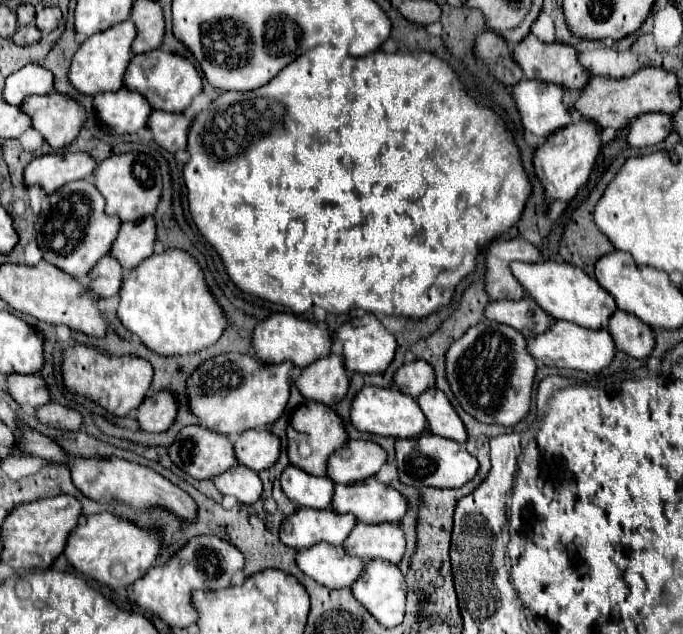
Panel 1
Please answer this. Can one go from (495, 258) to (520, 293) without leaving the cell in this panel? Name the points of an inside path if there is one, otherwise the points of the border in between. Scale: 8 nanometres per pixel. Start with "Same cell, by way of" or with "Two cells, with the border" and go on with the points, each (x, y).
Same cell, by way of (507, 279)

